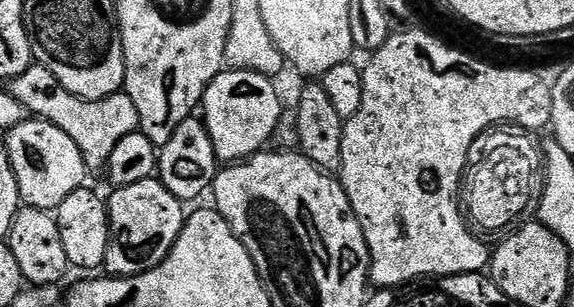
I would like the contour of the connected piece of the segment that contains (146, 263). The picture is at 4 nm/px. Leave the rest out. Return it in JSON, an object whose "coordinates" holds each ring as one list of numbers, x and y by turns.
{"coordinates":[[158,177,141,180,141,184,120,186,107,202,111,220,111,239,107,245,105,270,111,276,143,274,169,256,185,221,185,206]]}

